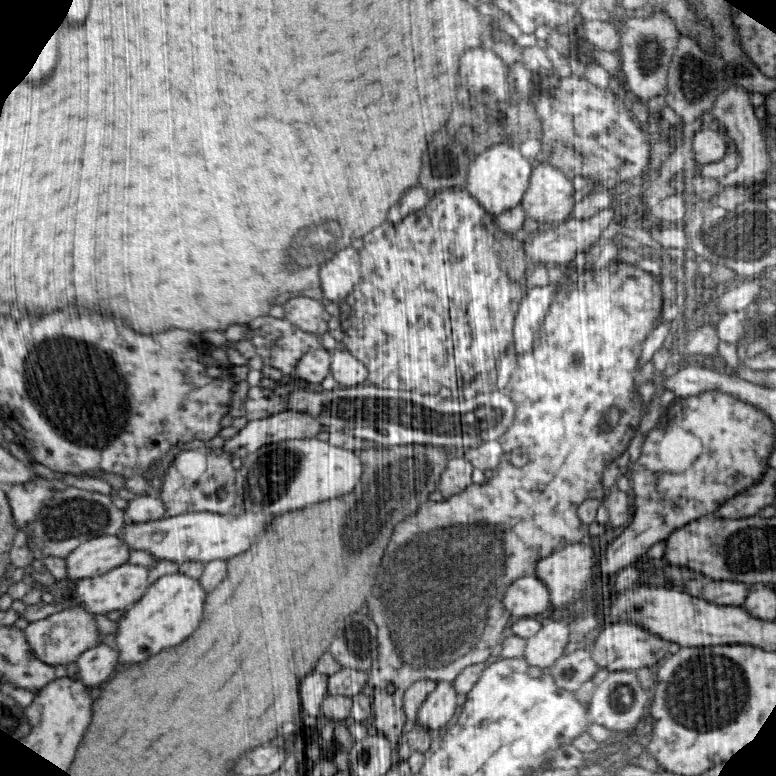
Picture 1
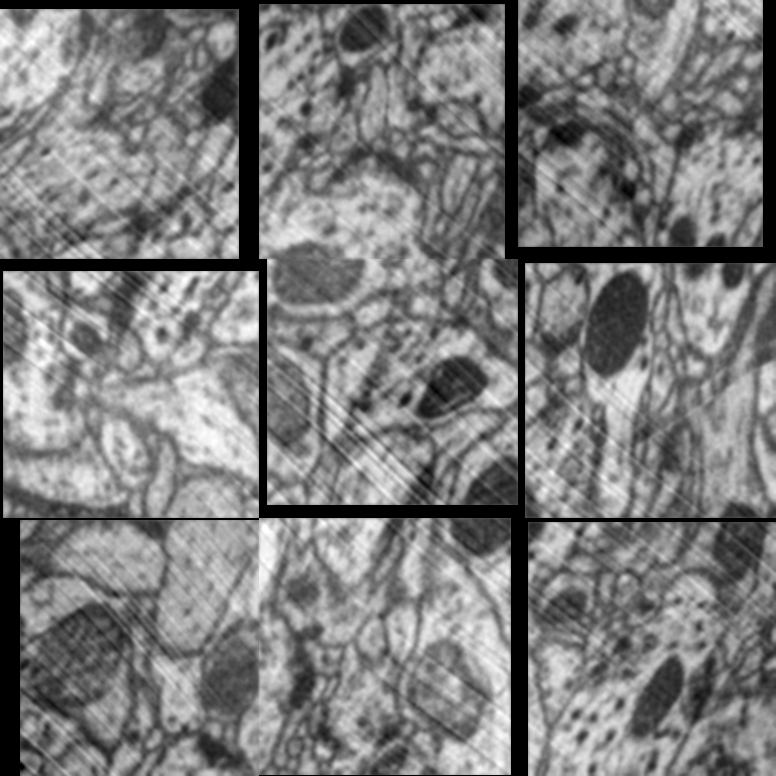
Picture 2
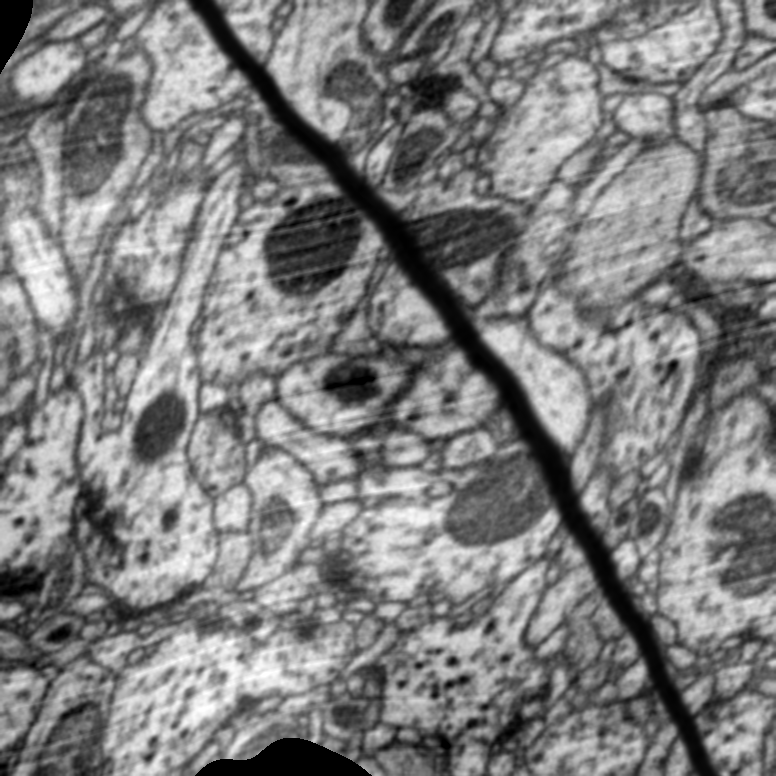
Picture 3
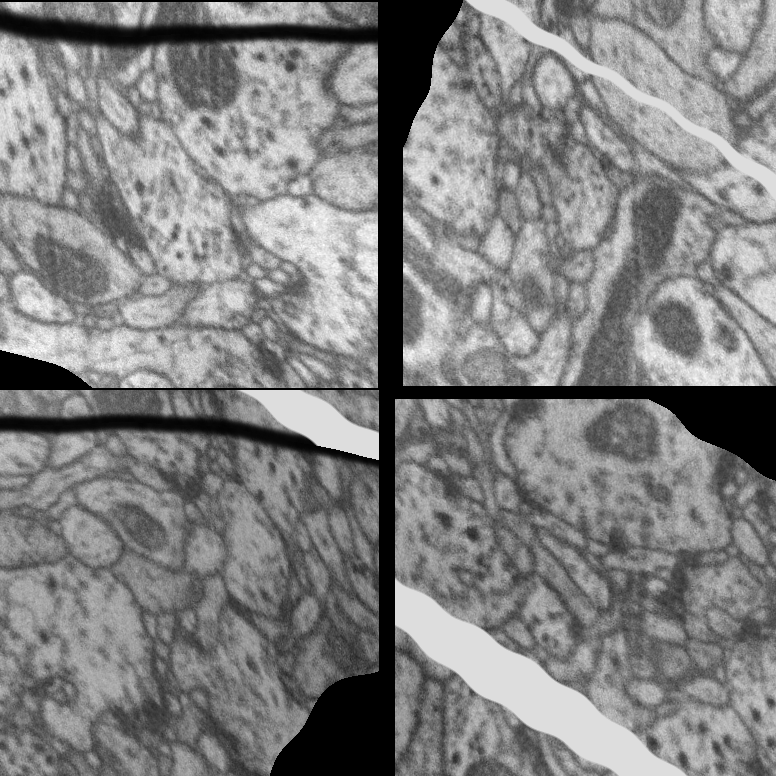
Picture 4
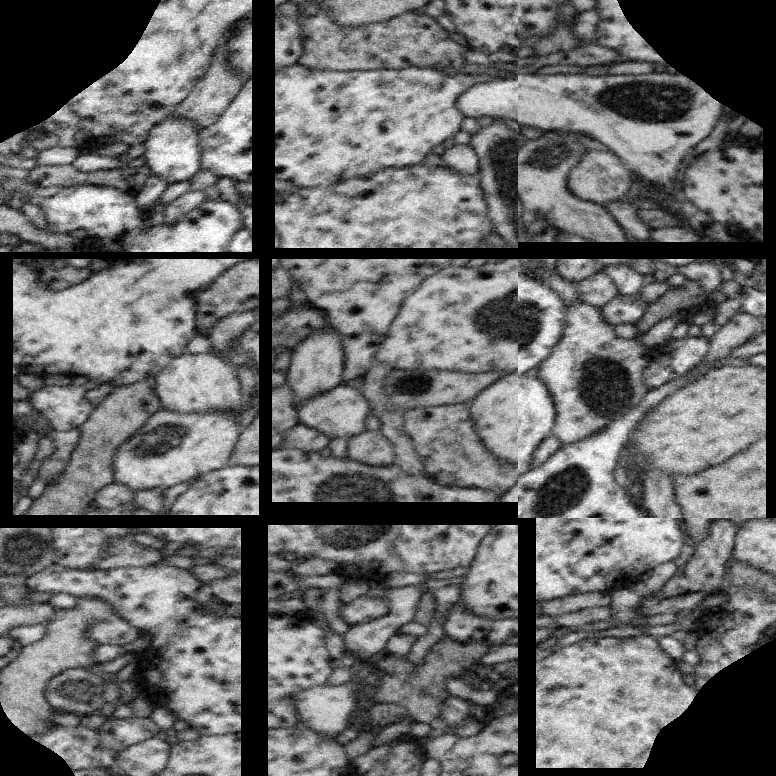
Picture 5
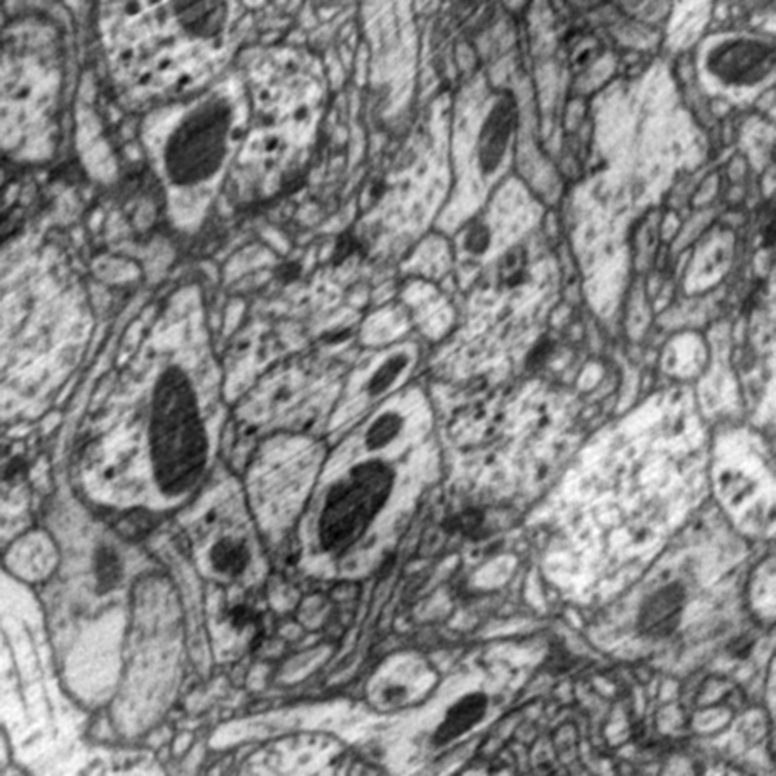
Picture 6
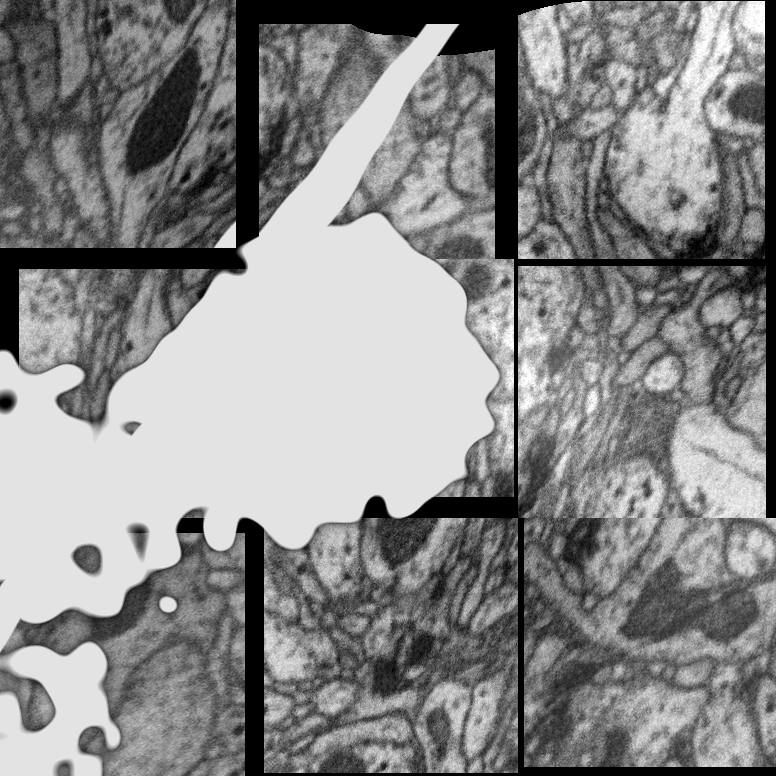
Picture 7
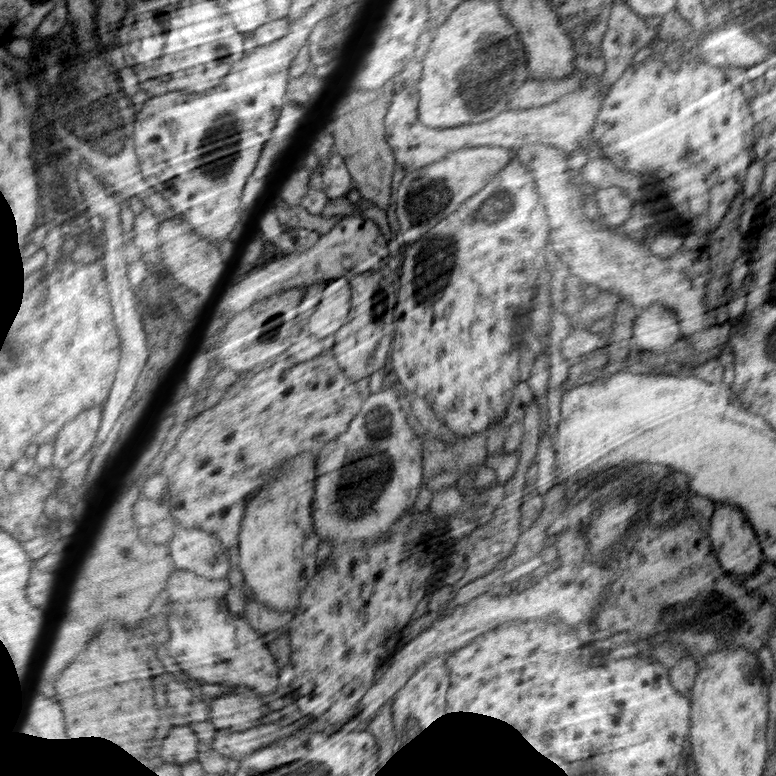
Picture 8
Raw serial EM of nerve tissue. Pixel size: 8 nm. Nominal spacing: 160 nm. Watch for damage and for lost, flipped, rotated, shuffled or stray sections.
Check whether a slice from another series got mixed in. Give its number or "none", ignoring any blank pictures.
1

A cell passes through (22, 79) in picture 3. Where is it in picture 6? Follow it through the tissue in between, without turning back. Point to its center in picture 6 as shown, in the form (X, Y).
(769, 585)

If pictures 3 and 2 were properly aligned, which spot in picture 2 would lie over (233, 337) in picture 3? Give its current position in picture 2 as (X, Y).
(563, 419)

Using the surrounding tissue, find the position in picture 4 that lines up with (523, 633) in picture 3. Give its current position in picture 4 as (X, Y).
(656, 740)

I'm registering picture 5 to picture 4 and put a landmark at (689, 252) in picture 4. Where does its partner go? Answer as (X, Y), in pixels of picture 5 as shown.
(550, 378)

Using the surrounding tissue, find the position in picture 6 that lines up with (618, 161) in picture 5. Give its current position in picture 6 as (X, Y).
(387, 700)

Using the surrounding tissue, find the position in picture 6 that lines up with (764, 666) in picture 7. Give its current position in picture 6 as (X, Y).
(770, 689)

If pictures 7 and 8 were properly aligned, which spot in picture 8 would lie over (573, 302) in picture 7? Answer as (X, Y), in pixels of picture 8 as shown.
(532, 261)

